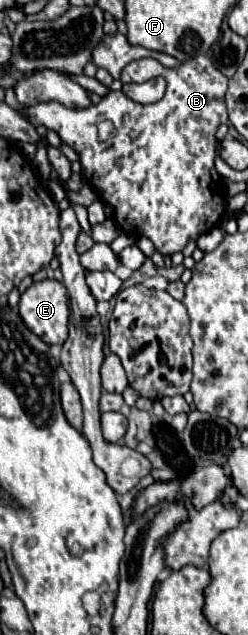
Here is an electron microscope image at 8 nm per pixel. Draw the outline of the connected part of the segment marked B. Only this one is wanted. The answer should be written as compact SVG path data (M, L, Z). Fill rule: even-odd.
M193 57L179 69L169 69L167 93L161 101L151 105L139 105L131 101L123 91L111 91L99 105L89 109L69 109L57 101L47 101L23 107L21 111L33 127L45 125L47 129L53 129L63 143L71 145L79 153L83 177L99 193L101 201L113 207L113 217L121 231L133 237L145 235L153 241L157 251L163 255L173 255L175 251L181 251L187 241L197 239L205 231L219 225L225 213L221 177L219 173L217 179L211 175L213 159L219 153L215 131L221 123L227 123L227 107L223 99L225 91L227 77L221 75L213 63L209 63L209 57ZM103 121L111 121L115 127L115 133L107 141L99 141L97 137L97 125Z

